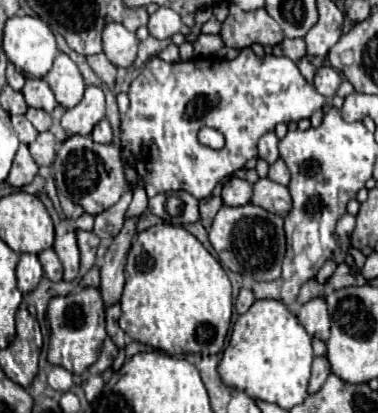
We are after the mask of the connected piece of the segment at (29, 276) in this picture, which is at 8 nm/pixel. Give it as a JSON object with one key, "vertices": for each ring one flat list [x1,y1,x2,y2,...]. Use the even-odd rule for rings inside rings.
{"vertices":[[22,254,20,262,16,266,16,278,18,278,18,288,22,294,28,294,34,290,42,278,42,264,36,254]]}

